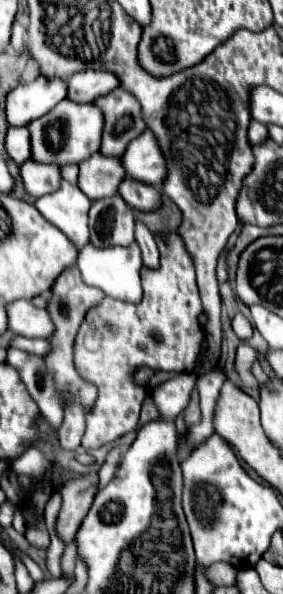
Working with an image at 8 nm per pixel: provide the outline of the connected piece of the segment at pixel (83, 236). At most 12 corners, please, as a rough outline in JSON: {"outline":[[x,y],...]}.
{"outline":[[61,179],[35,201],[39,213],[79,249],[89,241],[91,201]]}

